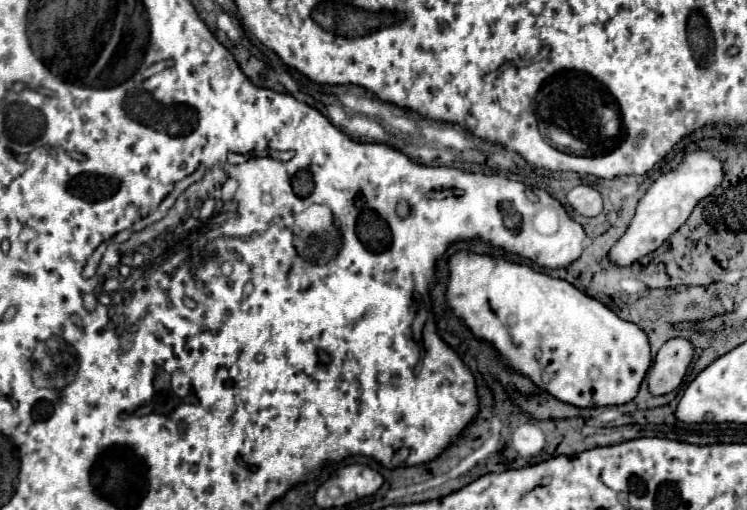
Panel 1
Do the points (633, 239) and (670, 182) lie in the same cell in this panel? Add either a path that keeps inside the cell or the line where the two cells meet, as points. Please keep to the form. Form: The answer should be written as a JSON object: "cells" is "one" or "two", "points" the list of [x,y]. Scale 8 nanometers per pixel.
{"cells":"one","points":[[660,212]]}

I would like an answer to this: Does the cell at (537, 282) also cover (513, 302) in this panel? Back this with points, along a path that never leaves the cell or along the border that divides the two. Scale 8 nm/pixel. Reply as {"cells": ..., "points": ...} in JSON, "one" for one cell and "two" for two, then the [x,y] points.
{"cells":"one","points":[[520,287]]}

